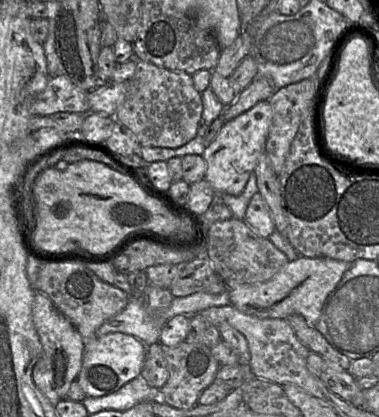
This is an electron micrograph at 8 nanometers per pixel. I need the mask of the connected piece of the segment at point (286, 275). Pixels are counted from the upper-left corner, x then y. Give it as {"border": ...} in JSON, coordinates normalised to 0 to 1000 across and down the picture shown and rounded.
{"border":[[[792,614],[763,626],[707,674],[602,686],[604,724],[631,746],[681,763],[757,765],[765,755],[786,753],[802,760],[813,779],[828,782],[847,755],[860,717],[926,633],[873,619]]]}

